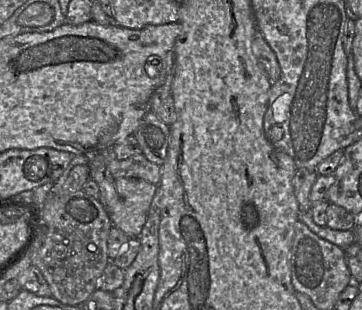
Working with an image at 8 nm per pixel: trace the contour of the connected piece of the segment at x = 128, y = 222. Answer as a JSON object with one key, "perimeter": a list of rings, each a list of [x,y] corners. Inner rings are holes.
{"perimeter":[[[120,178],[115,179],[115,182],[118,203],[112,209],[108,209],[112,226],[122,230],[129,238],[140,238],[158,185],[139,178]]]}

